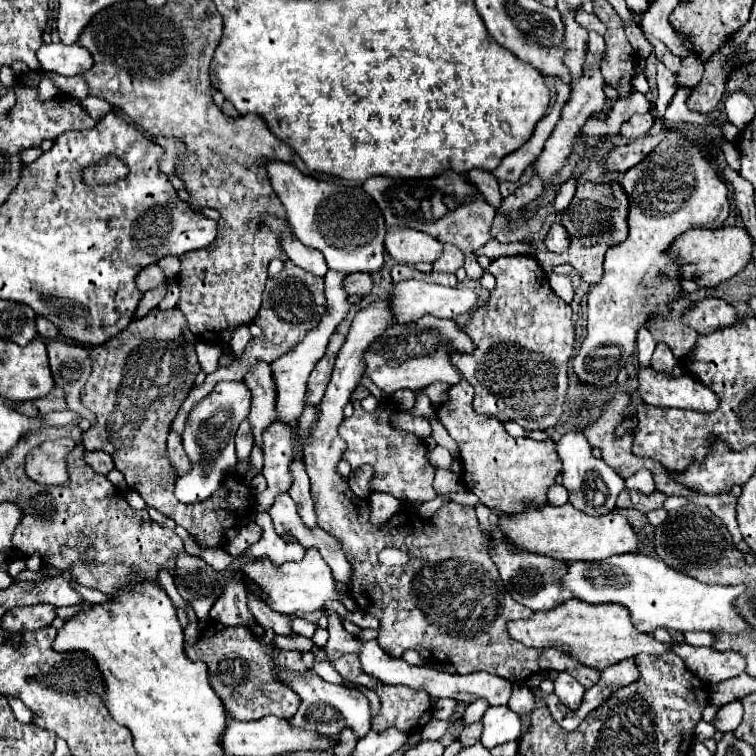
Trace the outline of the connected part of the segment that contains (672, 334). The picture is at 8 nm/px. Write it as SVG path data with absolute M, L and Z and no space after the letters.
M678 298L678 300L674 300L674 304L670 304L670 316L668 318L652 316L650 324L646 324L646 328L650 330L654 340L668 344L678 360L682 360L690 352L690 348L694 348L696 338L698 338L698 334L694 330L690 330L688 326L684 326L680 322L682 312L690 304L692 302L686 298Z

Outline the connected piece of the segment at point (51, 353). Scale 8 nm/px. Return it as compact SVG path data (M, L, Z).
M52 340L48 342L48 358L54 382L64 388L66 402L70 410L76 410L82 418L94 424L95 415L82 406L80 392L90 376L90 346L66 342L66 340Z

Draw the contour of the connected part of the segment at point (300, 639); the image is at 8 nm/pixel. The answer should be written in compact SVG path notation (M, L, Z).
M276 634L274 642L280 649L284 650L298 650L300 652L310 651L313 648L313 642L299 634L293 634L292 636L280 636Z

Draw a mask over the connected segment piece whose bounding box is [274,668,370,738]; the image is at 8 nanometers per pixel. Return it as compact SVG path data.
M276 668L274 676L282 684L290 684L290 688L302 698L298 712L288 720L294 728L306 728L310 732L322 732L326 736L336 736L344 726L350 726L356 736L366 736L370 732L370 702L358 688L338 686L322 680L314 670L306 672L290 672L286 668Z

